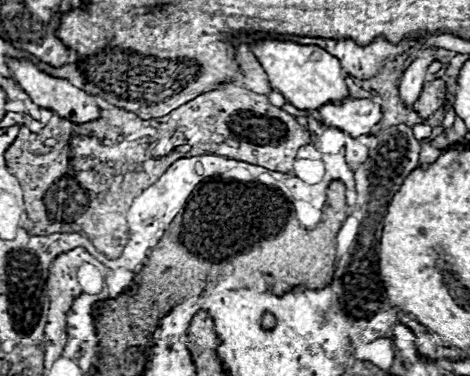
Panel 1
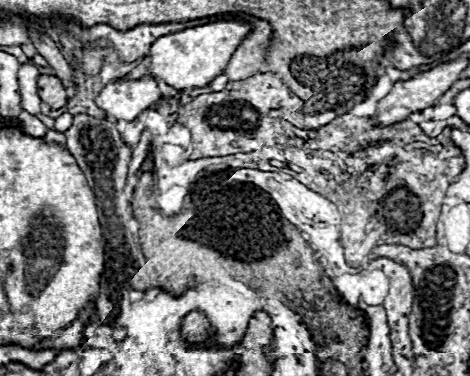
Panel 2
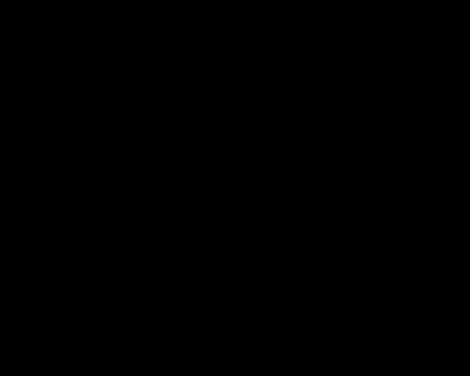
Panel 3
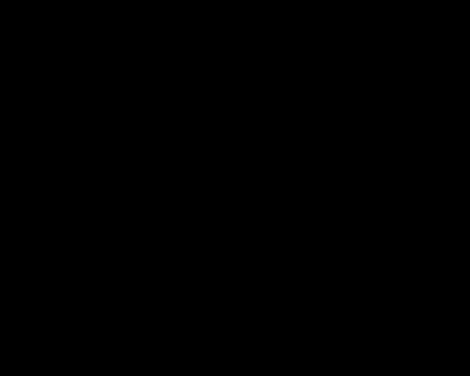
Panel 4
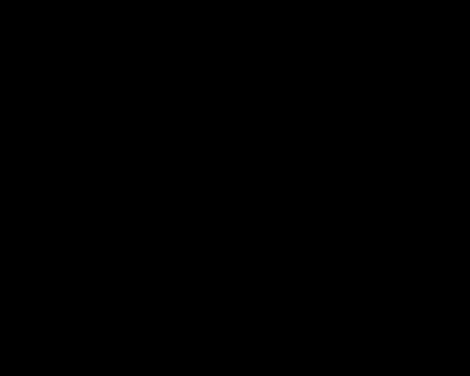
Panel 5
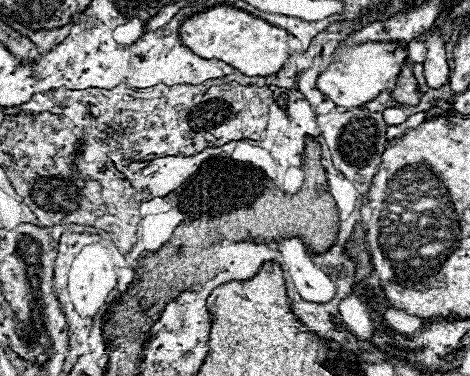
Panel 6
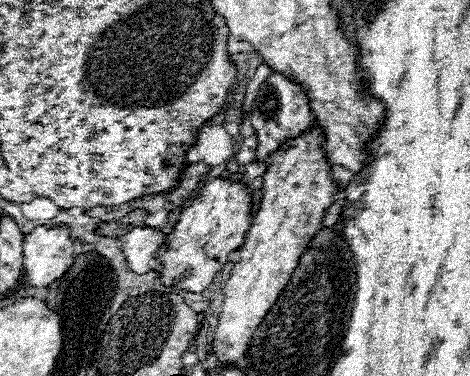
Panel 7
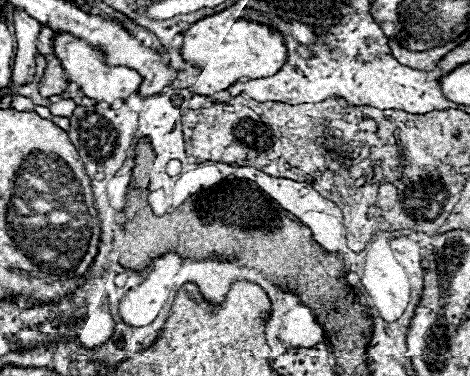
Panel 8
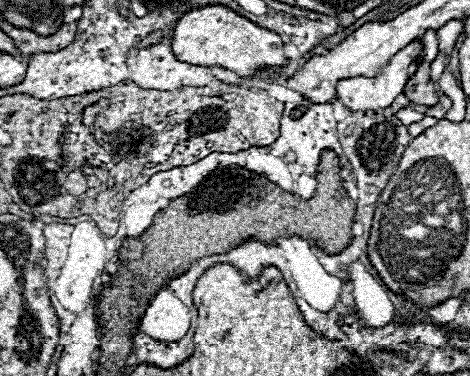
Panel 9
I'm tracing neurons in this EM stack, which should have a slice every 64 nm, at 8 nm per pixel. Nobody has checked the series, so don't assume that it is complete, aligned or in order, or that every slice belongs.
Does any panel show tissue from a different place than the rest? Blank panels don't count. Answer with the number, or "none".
7

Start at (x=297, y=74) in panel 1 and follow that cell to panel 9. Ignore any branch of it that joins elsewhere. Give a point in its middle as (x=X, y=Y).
(x=209, y=36)

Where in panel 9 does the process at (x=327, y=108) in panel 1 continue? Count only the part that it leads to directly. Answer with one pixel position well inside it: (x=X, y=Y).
(x=360, y=94)

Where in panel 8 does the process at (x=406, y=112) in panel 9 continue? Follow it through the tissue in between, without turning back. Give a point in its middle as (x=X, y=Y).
(x=63, y=108)

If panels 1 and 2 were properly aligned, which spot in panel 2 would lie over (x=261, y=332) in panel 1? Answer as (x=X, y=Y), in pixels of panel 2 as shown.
(x=198, y=334)

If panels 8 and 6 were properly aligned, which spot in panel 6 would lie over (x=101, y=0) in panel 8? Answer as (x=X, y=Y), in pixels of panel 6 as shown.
(x=362, y=2)

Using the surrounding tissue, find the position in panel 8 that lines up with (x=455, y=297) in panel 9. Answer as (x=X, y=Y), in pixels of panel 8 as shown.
(x=18, y=285)

